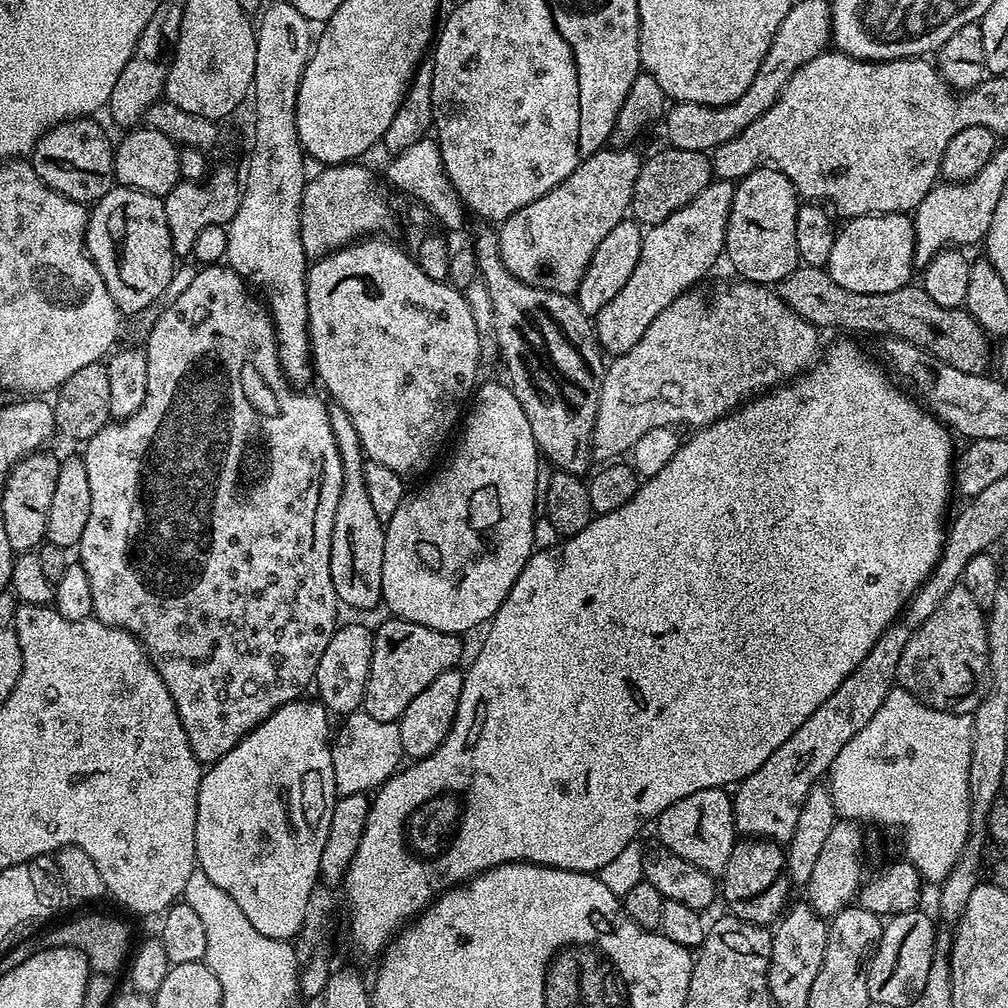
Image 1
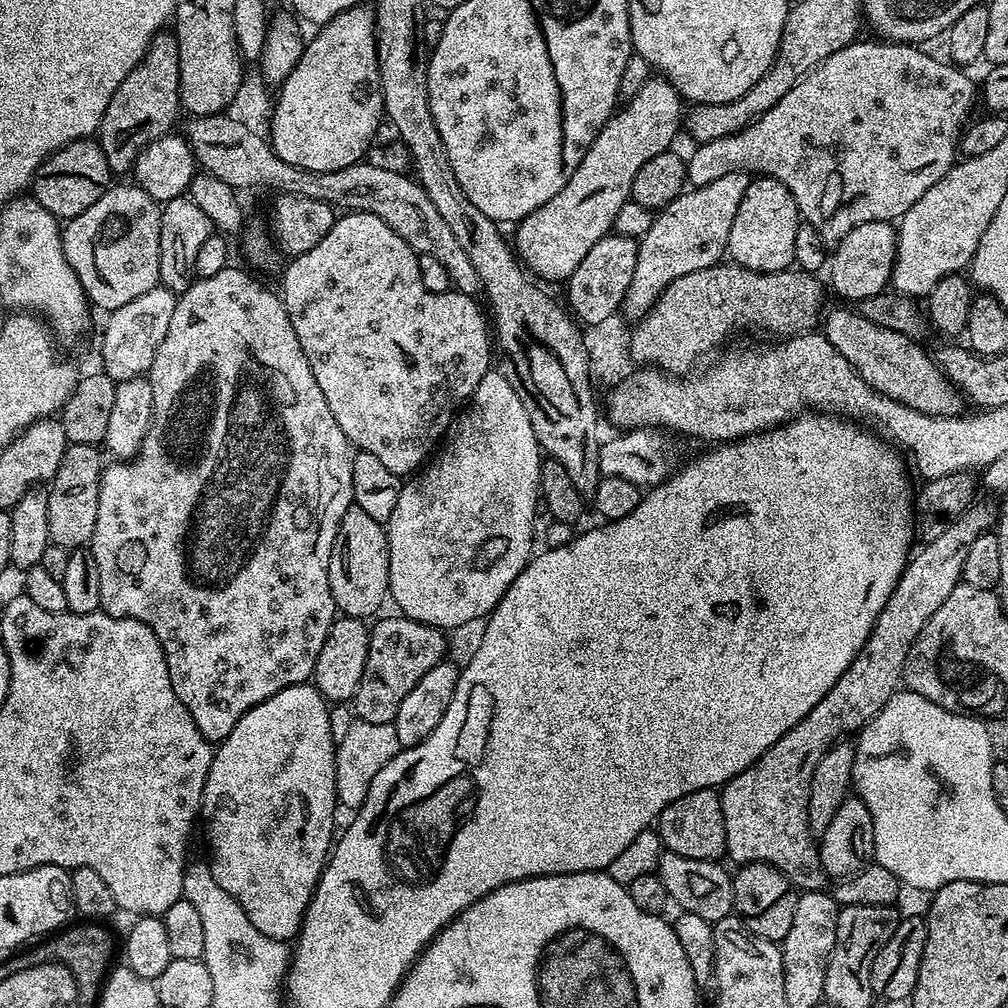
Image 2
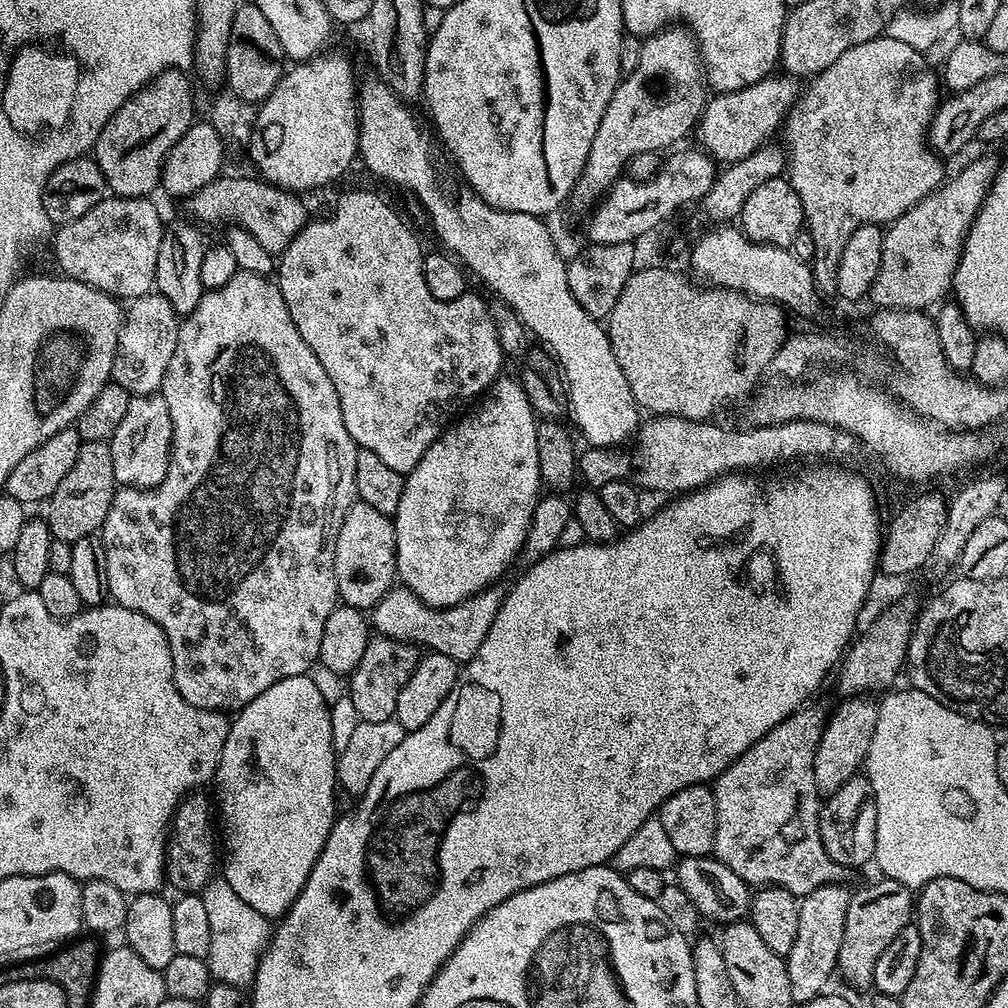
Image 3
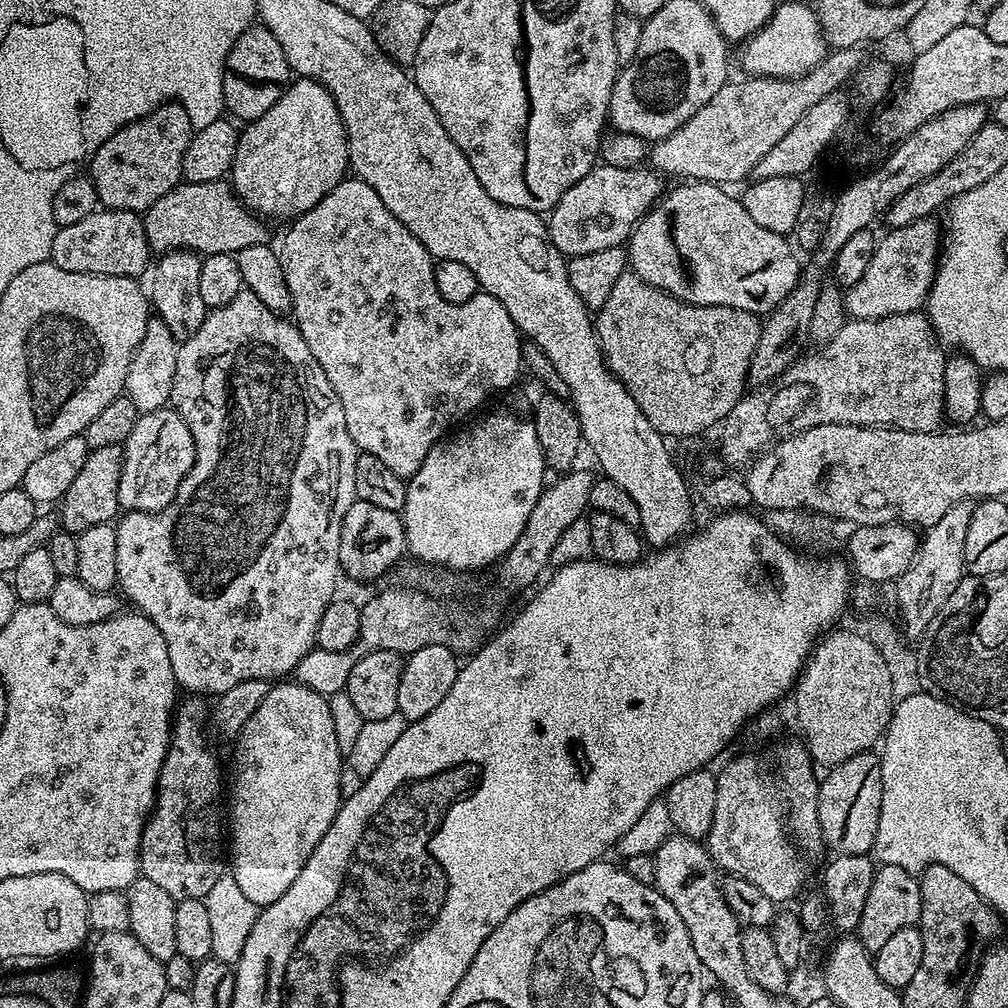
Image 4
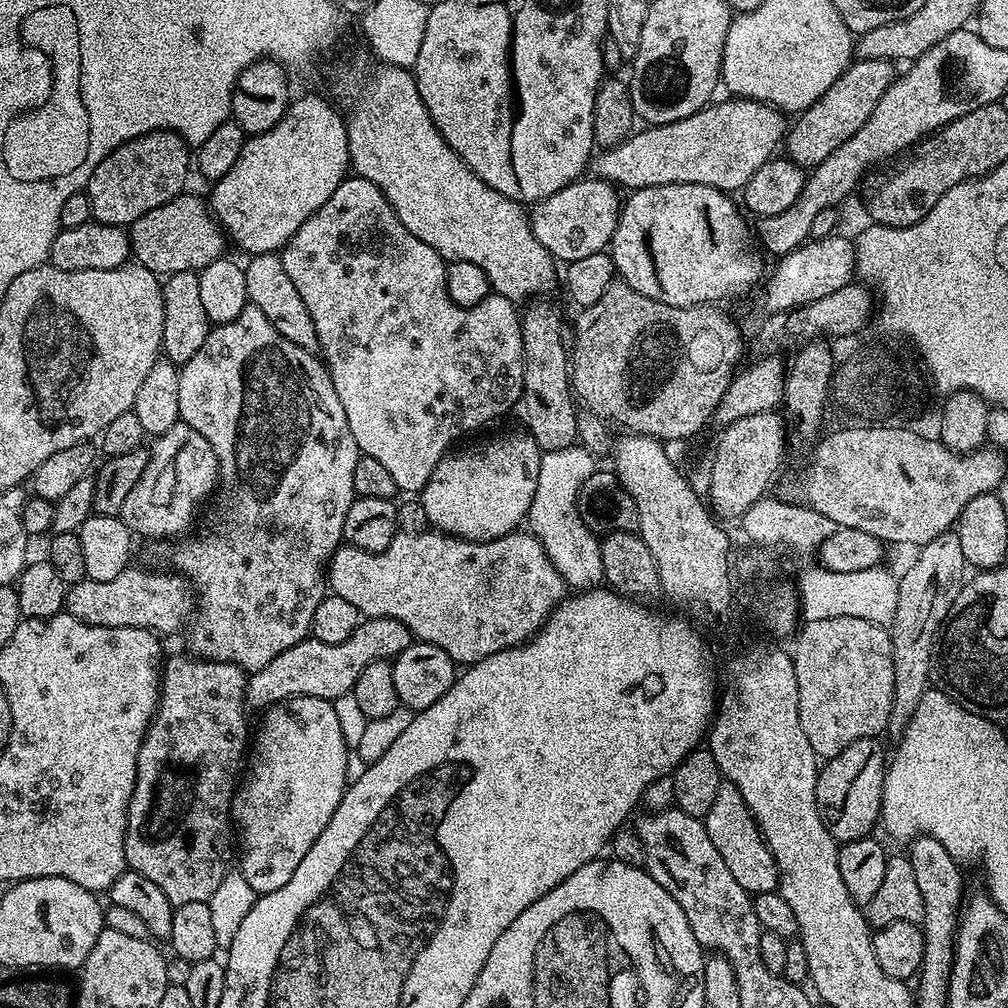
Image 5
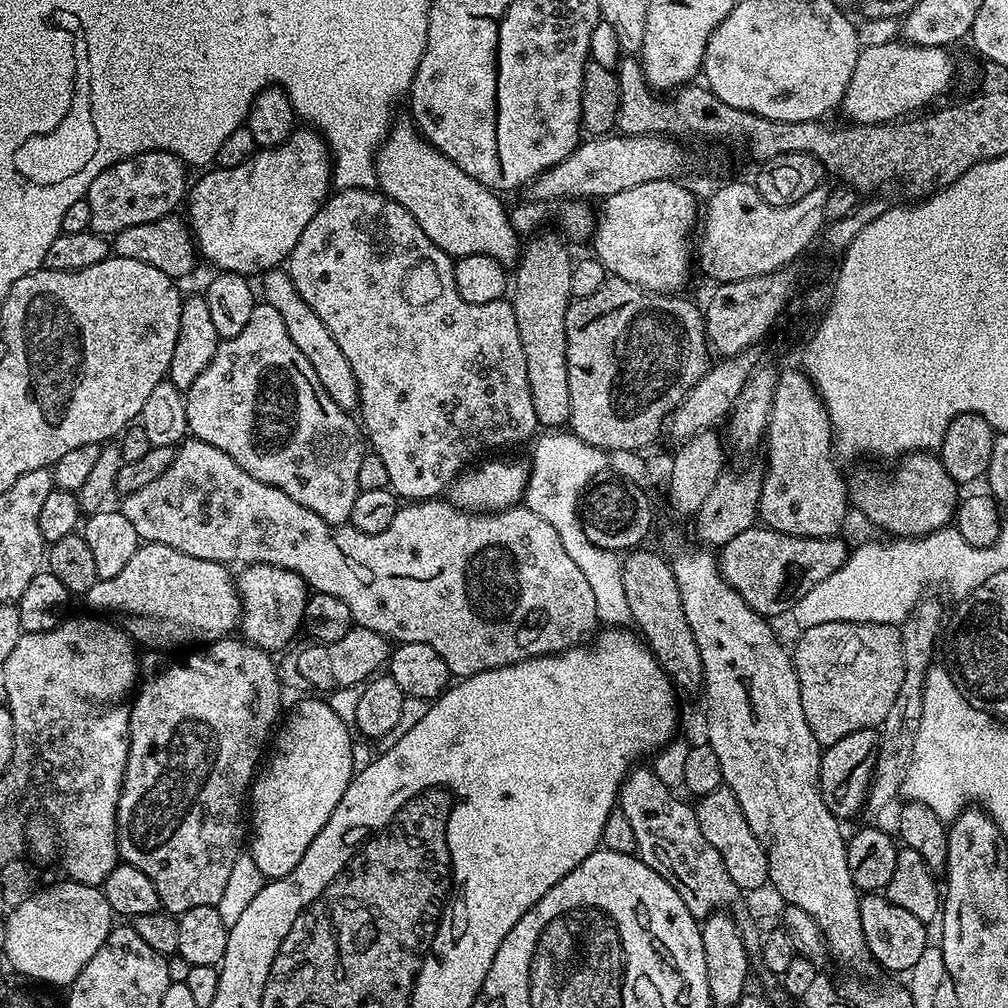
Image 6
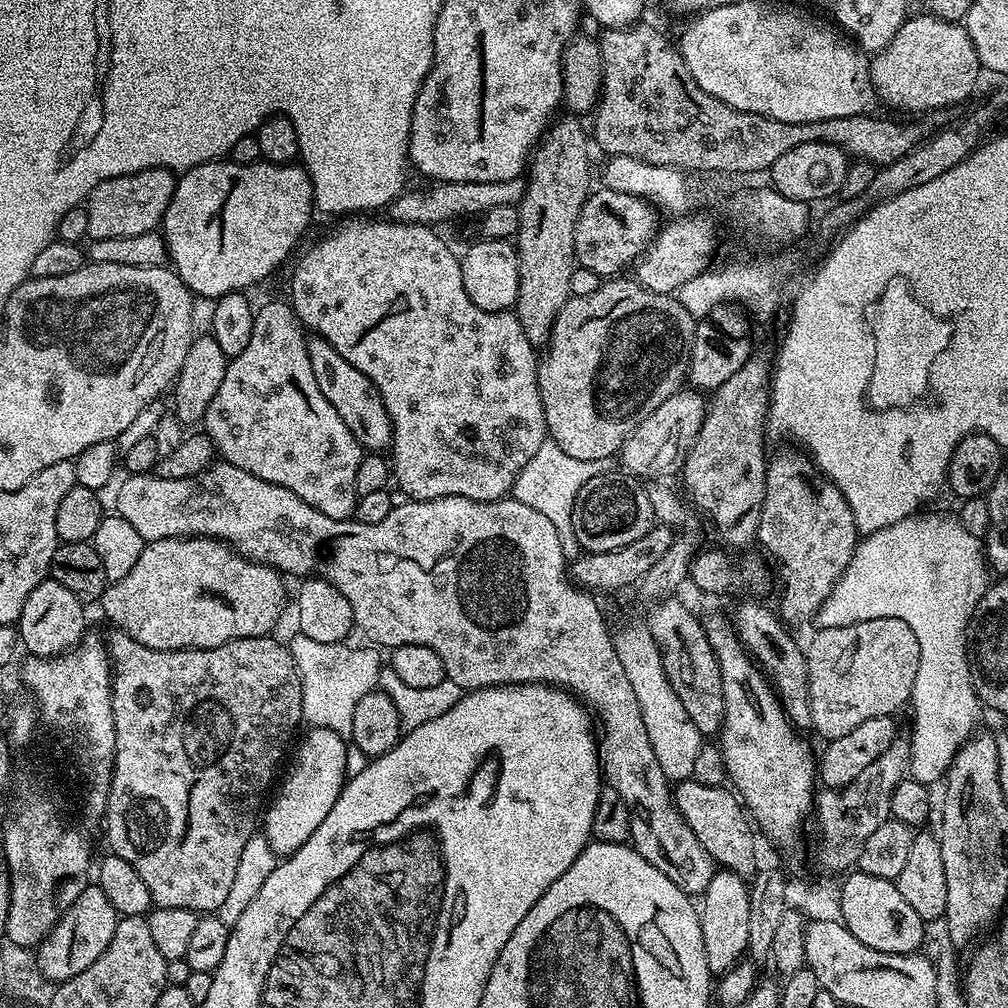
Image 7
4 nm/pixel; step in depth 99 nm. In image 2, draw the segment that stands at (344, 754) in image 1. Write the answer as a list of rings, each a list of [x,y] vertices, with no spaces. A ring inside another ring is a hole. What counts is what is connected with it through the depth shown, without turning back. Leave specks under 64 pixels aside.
[[[340,702],[329,711],[330,734],[337,741],[335,754],[335,792],[337,801],[355,808],[364,804],[368,797],[370,782],[382,766],[400,750],[397,731],[388,723],[372,723],[354,719],[347,703]]]

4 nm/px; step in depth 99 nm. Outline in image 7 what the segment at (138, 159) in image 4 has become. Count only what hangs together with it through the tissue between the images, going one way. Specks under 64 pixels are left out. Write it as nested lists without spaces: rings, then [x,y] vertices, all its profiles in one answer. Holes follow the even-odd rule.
[[[147,168],[129,176],[115,176],[98,182],[86,201],[87,239],[130,238],[134,234],[157,231],[163,225],[170,198],[174,198],[176,181],[177,177],[168,168]]]

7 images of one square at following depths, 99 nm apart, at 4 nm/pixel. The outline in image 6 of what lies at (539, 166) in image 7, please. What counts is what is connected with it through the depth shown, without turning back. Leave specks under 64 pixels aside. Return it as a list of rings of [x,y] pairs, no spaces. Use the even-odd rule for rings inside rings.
[[[546,232],[533,235],[525,243],[517,259],[516,276],[512,278],[510,303],[517,319],[518,338],[521,339],[522,352],[526,355],[527,381],[533,399],[535,418],[537,423],[548,430],[554,430],[567,425],[570,412],[569,376],[566,370],[566,328],[565,320],[568,307],[572,301],[570,290],[570,270],[574,260],[566,248],[565,239],[557,233]]]

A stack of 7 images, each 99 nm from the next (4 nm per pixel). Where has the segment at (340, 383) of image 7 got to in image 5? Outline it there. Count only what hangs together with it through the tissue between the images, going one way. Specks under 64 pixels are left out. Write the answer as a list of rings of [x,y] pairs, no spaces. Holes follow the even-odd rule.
[[[275,252],[258,254],[247,261],[244,268],[246,274],[246,294],[249,304],[258,306],[266,318],[270,318],[270,326],[282,334],[282,338],[290,338],[294,346],[302,346],[302,350],[316,354],[321,351],[318,330],[314,328],[314,318],[310,318],[310,310],[306,310],[306,302],[302,302],[294,282],[290,282],[290,274],[282,266],[279,255]]]

